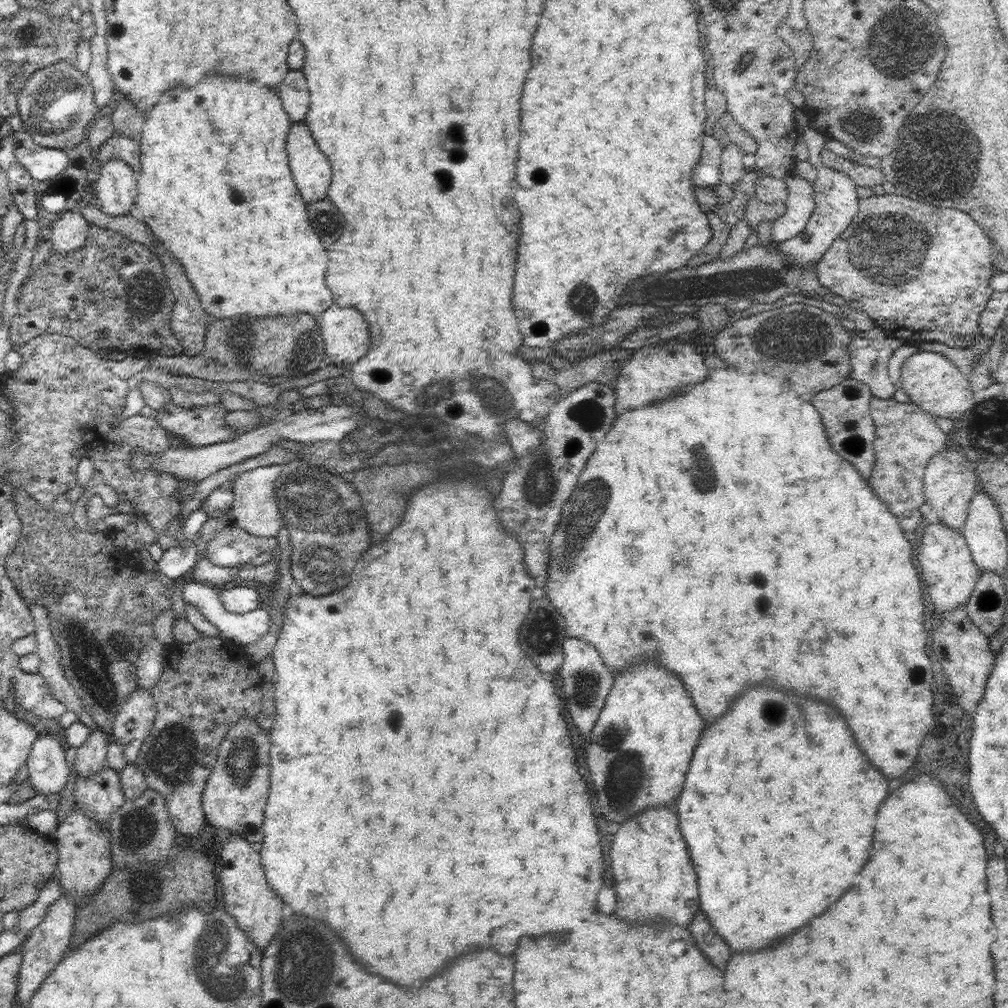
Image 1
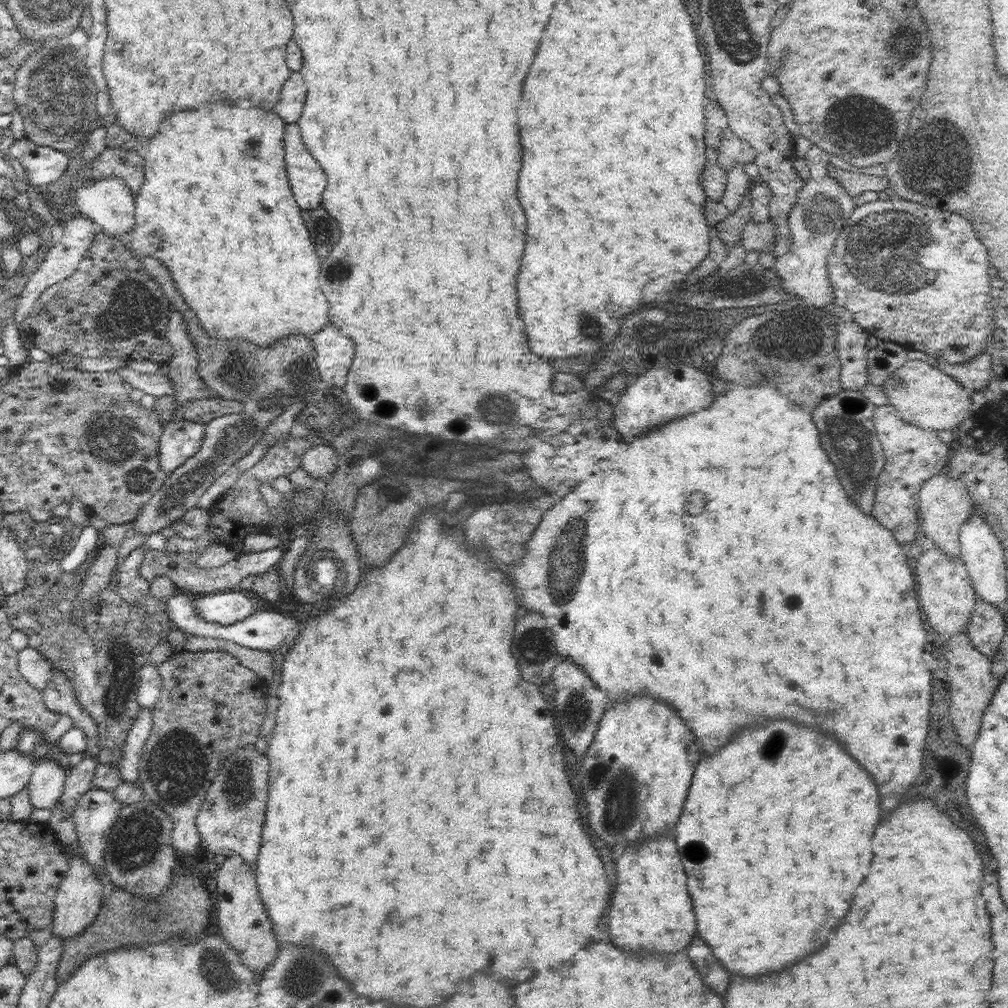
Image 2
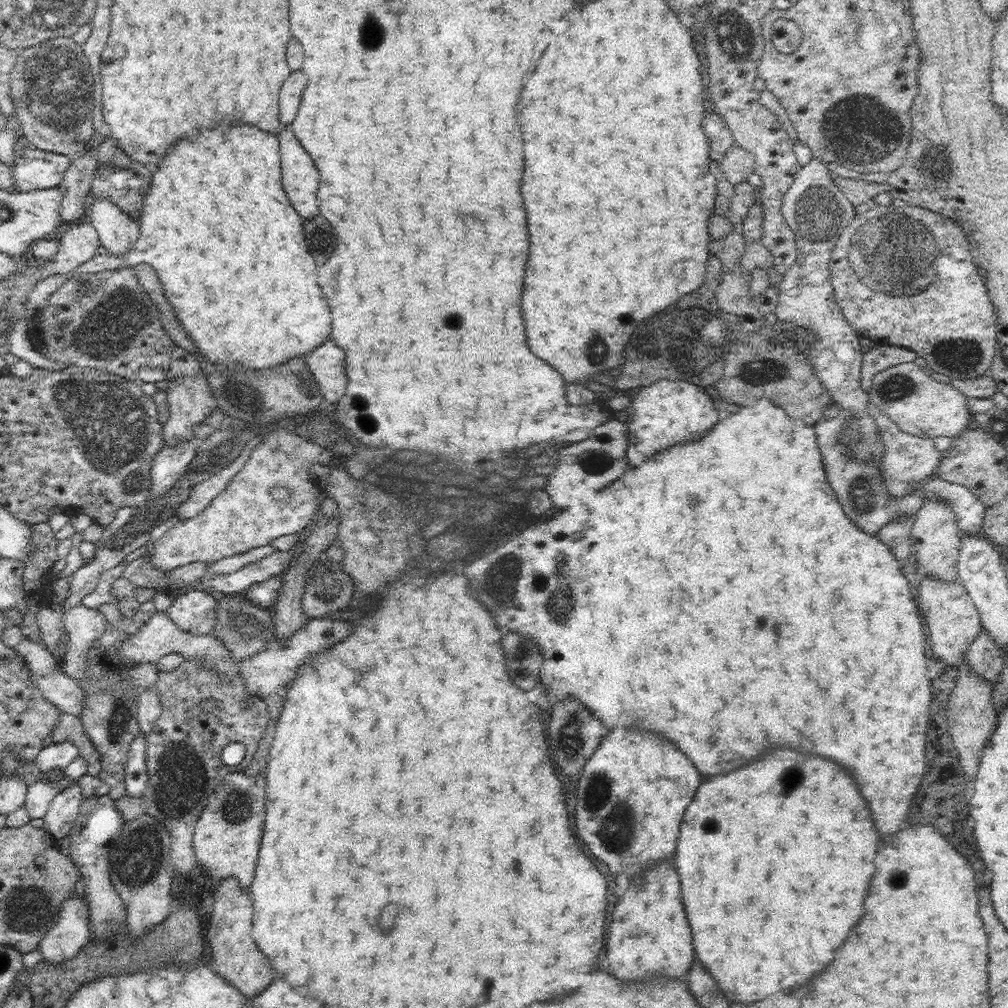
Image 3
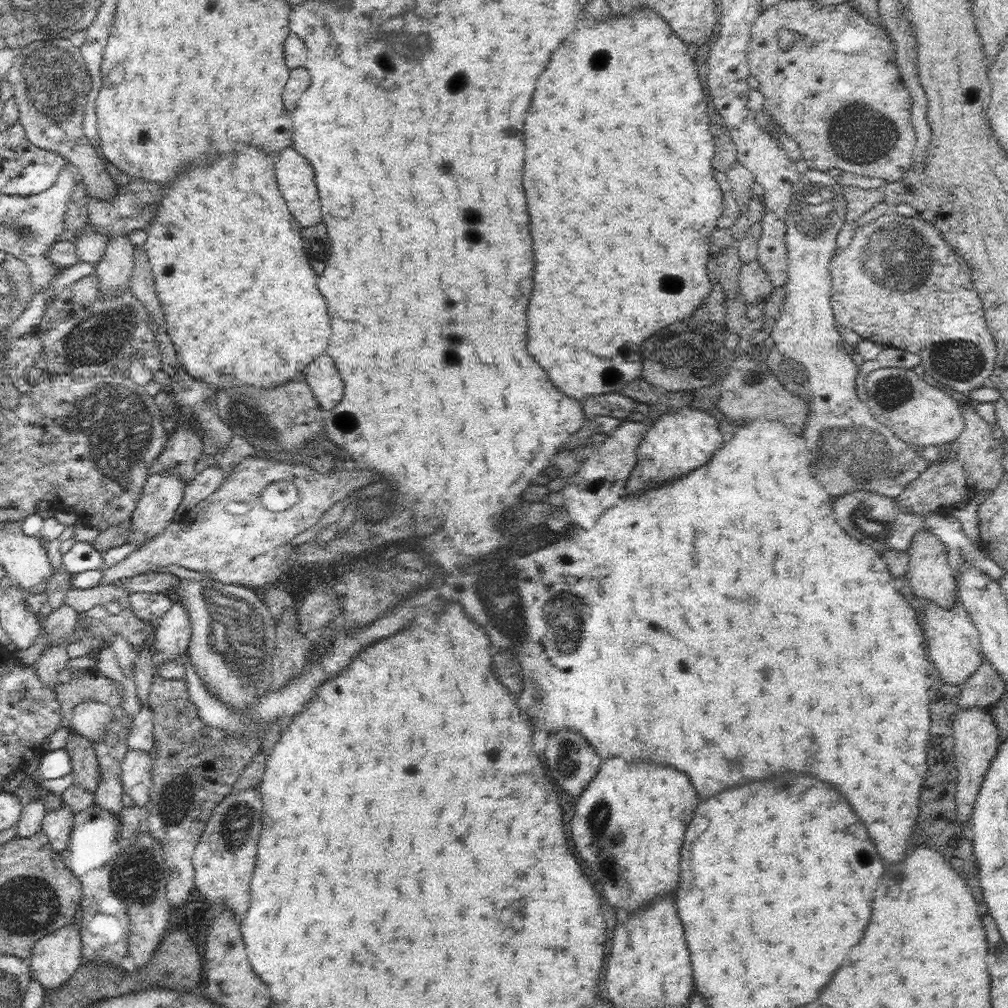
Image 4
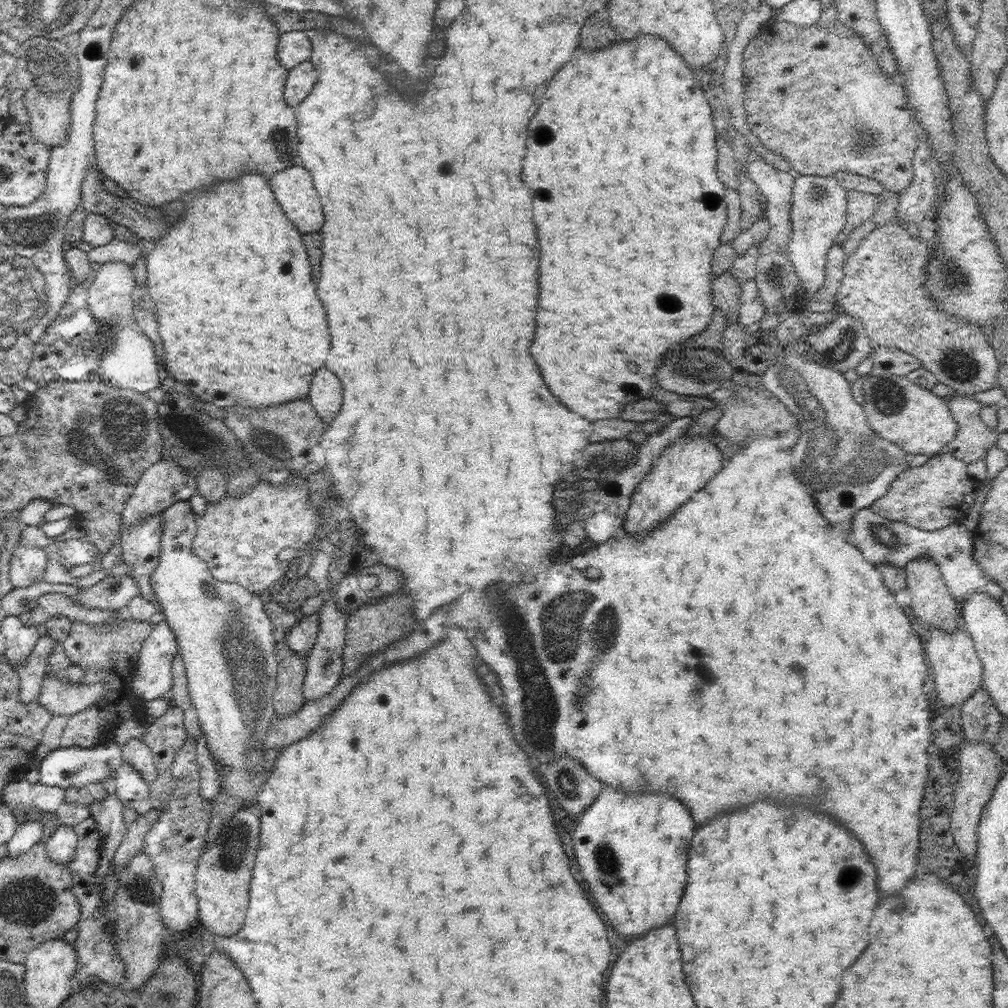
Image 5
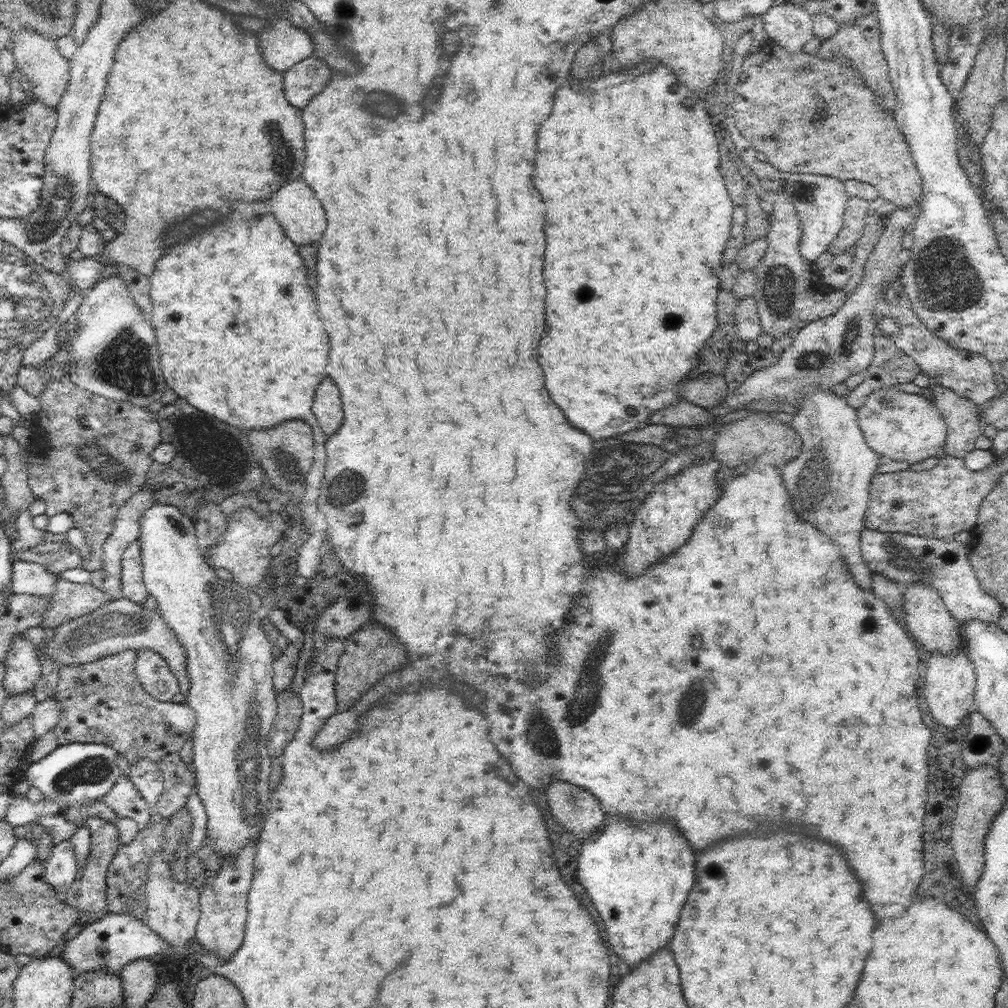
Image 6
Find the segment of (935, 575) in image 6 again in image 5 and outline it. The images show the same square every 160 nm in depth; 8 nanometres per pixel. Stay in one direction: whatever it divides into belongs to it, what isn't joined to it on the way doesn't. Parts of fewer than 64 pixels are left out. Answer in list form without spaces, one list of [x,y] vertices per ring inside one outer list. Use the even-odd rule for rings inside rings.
[[[868,507],[854,515],[852,530],[850,540],[872,564],[892,562],[900,568],[905,568],[911,560],[919,556],[931,558],[938,565],[949,592],[959,602],[969,600],[969,596],[974,592],[987,592],[996,600],[1000,600],[1005,593],[995,580],[983,573],[983,568],[975,561],[974,531],[968,530],[962,522],[953,522],[946,528],[928,532],[908,526],[905,522],[888,520]]]

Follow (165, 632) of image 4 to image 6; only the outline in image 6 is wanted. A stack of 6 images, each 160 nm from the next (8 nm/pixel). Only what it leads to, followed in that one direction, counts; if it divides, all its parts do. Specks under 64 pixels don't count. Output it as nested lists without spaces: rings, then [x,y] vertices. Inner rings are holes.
[[[142,649],[136,658],[136,677],[146,693],[162,702],[172,701],[180,693],[174,672],[160,654]]]

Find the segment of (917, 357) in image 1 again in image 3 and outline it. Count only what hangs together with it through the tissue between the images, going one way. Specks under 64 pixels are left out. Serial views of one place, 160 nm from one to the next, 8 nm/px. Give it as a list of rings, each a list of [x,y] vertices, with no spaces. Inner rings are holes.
[[[914,361],[902,363],[874,376],[869,390],[869,402],[895,422],[900,430],[919,437],[957,438],[971,422],[968,397],[951,383],[935,380],[932,373],[920,368]]]

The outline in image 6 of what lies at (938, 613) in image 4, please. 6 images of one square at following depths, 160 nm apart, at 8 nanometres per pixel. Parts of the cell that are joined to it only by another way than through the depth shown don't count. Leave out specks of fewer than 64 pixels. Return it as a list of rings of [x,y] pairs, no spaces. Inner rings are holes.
[[[964,646],[958,653],[952,654],[952,657],[944,656],[942,653],[930,653],[926,658],[928,658],[924,684],[926,706],[932,712],[938,726],[948,730],[947,733],[954,734],[959,726],[963,726],[963,719],[975,705],[976,668]]]

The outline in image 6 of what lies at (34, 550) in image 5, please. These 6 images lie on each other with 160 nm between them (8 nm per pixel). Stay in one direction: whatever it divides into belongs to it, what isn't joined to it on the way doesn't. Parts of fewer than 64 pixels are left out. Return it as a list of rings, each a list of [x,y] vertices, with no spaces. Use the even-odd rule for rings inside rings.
[[[14,561],[11,563],[11,588],[14,593],[26,593],[51,597],[58,576],[39,563]]]

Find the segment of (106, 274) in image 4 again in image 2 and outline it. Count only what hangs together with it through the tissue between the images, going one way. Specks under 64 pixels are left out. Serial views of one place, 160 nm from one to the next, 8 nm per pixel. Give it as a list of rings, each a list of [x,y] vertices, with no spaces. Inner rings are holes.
[[[110,177],[94,182],[92,186],[77,185],[73,193],[72,206],[88,219],[103,228],[103,235],[119,239],[120,235],[134,231],[135,228],[135,197],[120,177]]]

